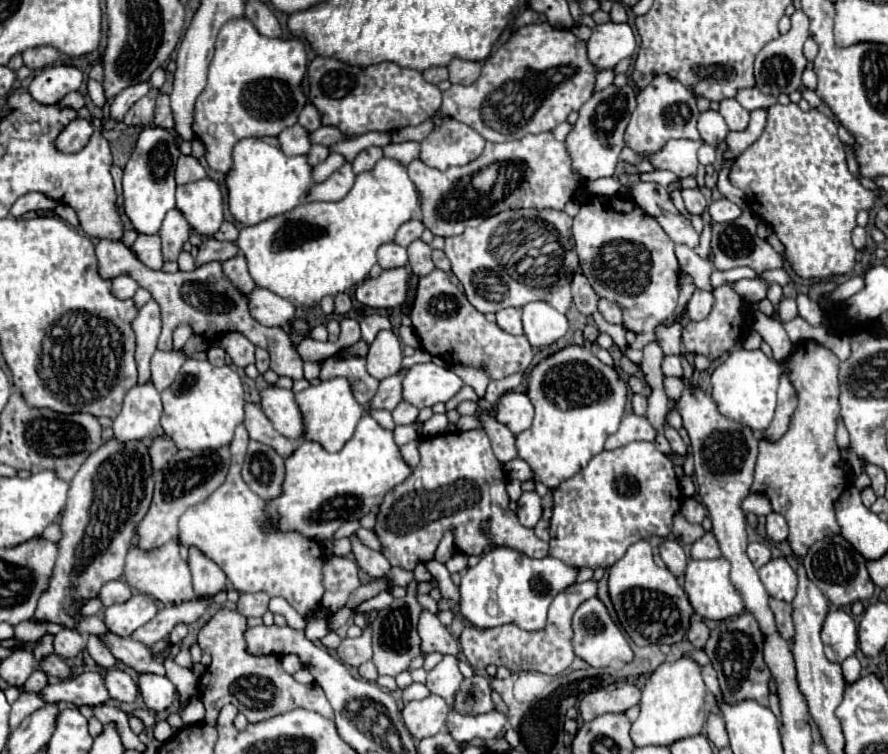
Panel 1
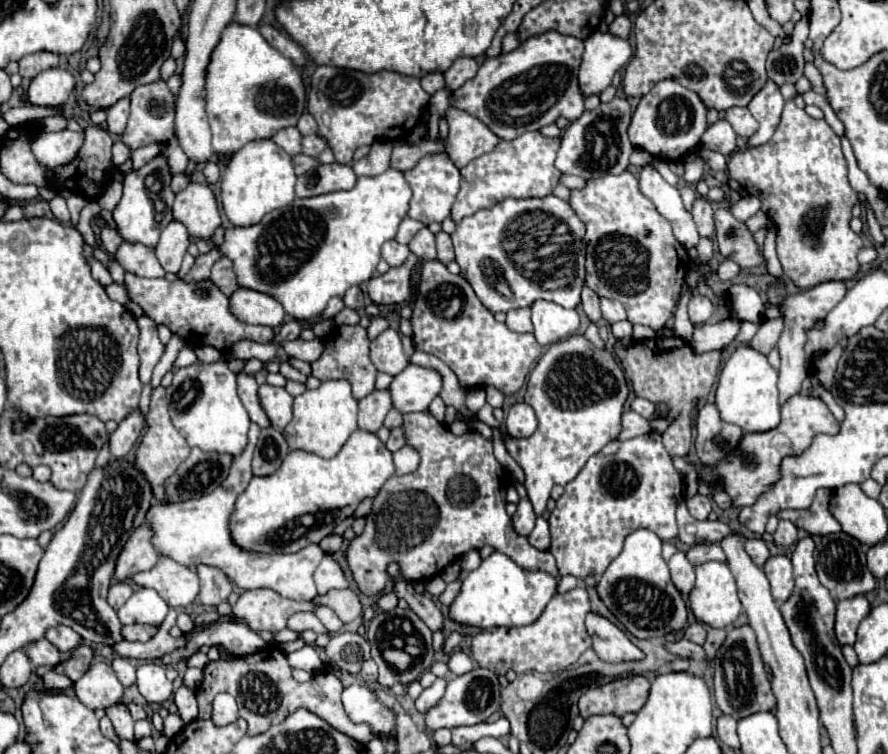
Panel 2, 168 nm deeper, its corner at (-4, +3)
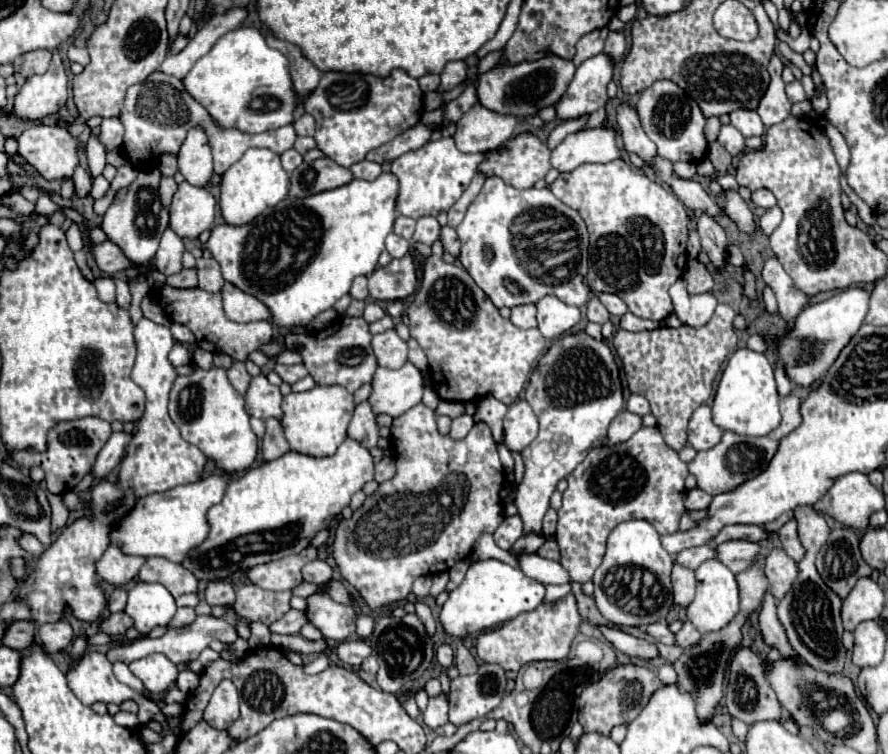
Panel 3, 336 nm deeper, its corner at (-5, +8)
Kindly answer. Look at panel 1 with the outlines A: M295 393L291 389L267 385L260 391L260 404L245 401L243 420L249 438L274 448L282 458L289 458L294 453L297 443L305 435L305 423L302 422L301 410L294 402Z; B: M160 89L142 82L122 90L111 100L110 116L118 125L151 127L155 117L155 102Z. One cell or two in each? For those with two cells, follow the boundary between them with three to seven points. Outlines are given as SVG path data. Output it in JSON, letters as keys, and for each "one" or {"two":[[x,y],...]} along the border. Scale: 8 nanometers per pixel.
{"A":{"two":[[259,405],[275,429],[297,442]]},"B":{"two":[[150,86],[148,91],[127,110],[122,119],[122,124]]}}

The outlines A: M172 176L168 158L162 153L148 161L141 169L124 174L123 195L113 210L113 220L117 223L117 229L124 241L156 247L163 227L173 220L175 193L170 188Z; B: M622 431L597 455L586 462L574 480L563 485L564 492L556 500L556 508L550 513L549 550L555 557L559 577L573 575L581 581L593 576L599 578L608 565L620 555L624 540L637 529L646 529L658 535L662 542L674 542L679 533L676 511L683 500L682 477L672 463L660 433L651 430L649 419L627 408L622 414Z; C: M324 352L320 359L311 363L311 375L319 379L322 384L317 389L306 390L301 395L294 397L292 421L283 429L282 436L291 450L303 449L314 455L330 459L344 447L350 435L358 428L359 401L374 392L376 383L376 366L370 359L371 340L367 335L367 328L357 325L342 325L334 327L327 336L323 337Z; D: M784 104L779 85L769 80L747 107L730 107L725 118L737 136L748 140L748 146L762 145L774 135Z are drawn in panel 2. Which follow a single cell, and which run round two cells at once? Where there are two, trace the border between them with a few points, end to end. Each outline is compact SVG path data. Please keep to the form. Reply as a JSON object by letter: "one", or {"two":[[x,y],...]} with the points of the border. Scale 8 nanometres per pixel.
{"A":"one","B":{"two":[[651,432],[639,434],[625,440],[617,439]]},"C":{"two":[[322,382],[324,380],[344,378],[350,385],[351,394],[358,401]]},"D":{"two":[[747,107],[747,110],[758,123],[757,128],[747,139]]}}

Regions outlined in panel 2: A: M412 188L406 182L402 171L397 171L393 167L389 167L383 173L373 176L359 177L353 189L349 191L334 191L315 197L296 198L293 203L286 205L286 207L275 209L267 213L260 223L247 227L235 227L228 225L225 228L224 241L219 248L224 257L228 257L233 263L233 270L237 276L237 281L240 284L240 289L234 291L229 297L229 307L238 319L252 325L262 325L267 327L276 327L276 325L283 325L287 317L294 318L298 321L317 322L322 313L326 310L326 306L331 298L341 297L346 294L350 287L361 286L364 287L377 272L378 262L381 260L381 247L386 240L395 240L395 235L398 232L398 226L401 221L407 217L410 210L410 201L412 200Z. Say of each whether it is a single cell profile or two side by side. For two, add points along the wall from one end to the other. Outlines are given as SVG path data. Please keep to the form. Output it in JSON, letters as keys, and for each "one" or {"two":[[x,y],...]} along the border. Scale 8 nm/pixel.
{"A":{"two":[[240,288],[253,288],[271,294],[281,304],[288,316]]}}

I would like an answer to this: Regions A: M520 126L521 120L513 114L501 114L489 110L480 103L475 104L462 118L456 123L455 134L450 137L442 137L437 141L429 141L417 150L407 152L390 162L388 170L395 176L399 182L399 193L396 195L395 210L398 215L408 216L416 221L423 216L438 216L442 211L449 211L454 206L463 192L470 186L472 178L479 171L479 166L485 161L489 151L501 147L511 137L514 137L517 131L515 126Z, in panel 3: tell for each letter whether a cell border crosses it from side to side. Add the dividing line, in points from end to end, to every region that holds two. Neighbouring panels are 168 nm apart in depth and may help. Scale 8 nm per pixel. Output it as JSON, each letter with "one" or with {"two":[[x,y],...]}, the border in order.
{"A":{"two":[[451,136],[454,145],[462,152],[488,152]]}}

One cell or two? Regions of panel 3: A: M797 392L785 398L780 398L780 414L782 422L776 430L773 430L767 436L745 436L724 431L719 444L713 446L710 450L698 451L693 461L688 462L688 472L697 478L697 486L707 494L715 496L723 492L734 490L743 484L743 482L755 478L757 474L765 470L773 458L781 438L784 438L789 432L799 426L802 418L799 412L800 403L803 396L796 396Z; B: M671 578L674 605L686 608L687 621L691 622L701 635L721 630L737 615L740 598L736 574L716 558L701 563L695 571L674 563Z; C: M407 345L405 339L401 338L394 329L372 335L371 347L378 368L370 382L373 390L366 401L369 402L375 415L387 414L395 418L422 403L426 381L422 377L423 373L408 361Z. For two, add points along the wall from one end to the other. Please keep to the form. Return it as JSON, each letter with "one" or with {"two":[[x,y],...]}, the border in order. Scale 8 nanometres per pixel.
{"A":"one","B":{"two":[[694,571],[695,592],[686,608]]},"C":{"two":[[408,361],[395,368],[378,367]]}}

